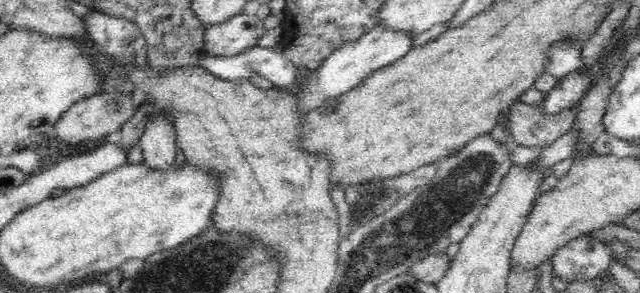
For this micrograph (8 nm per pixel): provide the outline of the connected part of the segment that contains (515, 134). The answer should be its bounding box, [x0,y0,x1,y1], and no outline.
[506,98,579,150]

